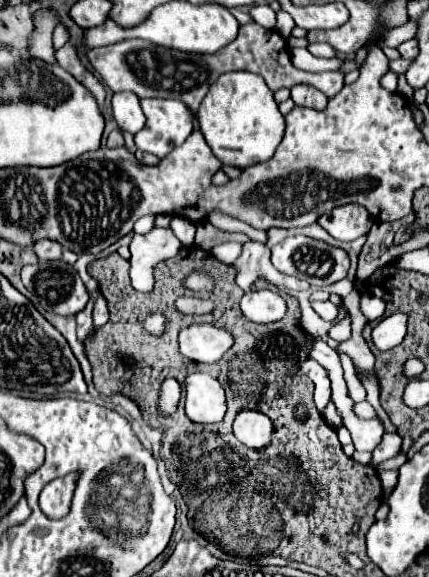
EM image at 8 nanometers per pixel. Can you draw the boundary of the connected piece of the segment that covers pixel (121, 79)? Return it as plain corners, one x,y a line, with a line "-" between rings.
255,22
241,26
237,38
229,46
221,48
221,52
215,52
213,56
177,52
177,50
155,46
141,38
129,38
109,46
89,50
87,60
113,92
129,90
139,98
177,98
189,104
193,112
197,112
209,86
221,74
233,72
233,70
249,70
263,76
271,90
279,90
283,86
291,88
295,84
311,84
329,98
343,88
343,78
345,78
343,72
309,74
309,72
297,70
291,64
291,56
289,56
289,48
285,46
285,40
275,30
267,30

